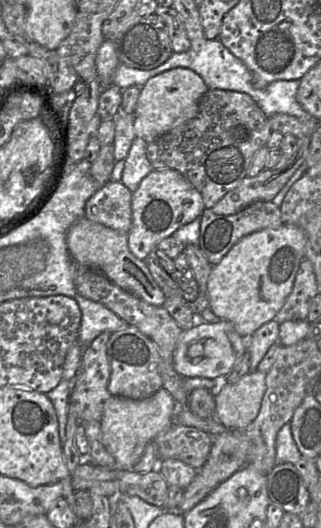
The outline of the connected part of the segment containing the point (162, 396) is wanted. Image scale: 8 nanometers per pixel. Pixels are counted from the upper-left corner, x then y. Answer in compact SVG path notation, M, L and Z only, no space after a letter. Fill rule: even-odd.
M164 388L144 399L111 396L105 402L100 420L102 439L107 451L114 457L118 466L117 469L131 469L139 461L147 444L173 424L176 406L176 401L170 392Z

